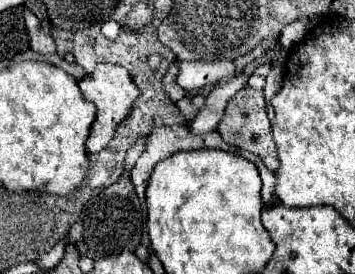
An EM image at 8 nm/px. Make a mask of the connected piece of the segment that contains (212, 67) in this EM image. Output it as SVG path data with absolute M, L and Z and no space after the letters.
M221 60L221 66L211 62L181 62L177 84L187 92L191 92L201 90L207 84L215 86L217 82L233 74L237 74L237 66L229 60Z

